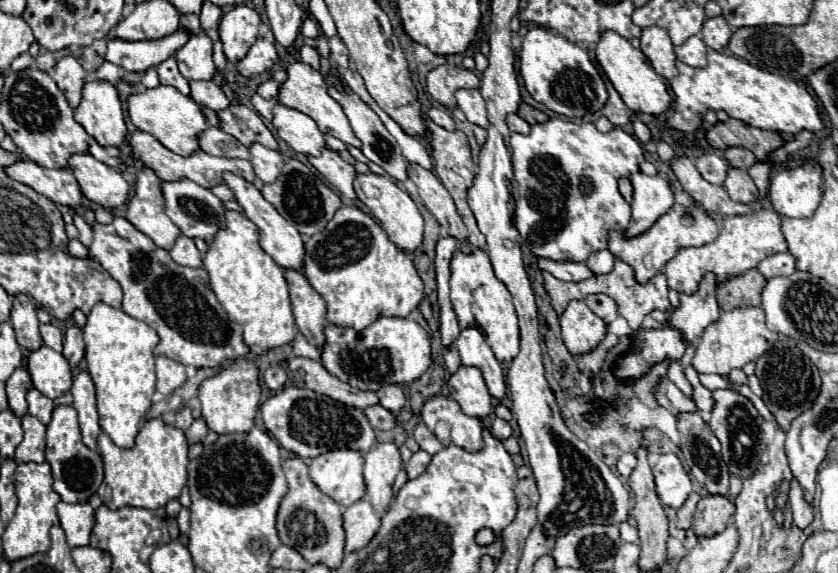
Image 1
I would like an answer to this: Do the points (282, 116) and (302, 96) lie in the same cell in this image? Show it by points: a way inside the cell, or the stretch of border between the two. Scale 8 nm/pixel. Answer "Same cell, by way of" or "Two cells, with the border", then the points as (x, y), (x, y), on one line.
Two cells, with the border (278, 103), (310, 116), (324, 134)

